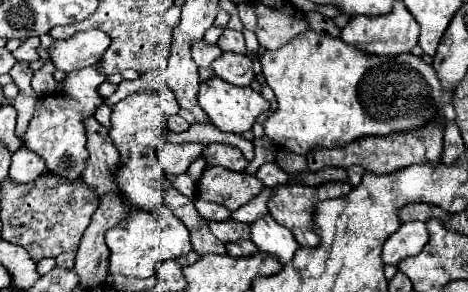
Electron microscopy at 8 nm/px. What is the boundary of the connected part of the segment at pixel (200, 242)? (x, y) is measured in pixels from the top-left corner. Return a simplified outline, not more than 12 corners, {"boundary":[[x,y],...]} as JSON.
{"boundary":[[208,226],[190,232],[192,248],[204,254],[226,254],[224,242]]}

